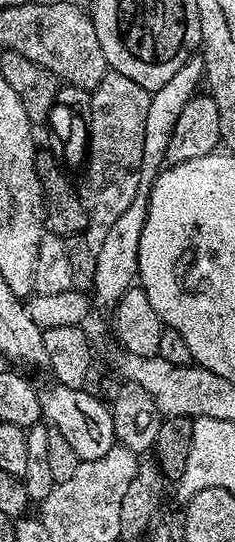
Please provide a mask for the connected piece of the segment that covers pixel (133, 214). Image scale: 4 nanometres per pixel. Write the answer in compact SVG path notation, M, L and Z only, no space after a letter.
M196 53L191 55L185 65L151 96L149 113L146 114L145 140L141 155L141 169L138 173L137 193L133 197L131 206L125 209L115 222L104 228L103 239L95 249L97 272L91 290L91 301L96 312L98 310L107 315L112 314L121 297L131 286L134 286L138 278L141 232L145 227L145 217L148 216L148 197L151 195L156 177L166 164L169 137L172 136L173 127L182 109L198 92L204 77L204 59L202 54Z

